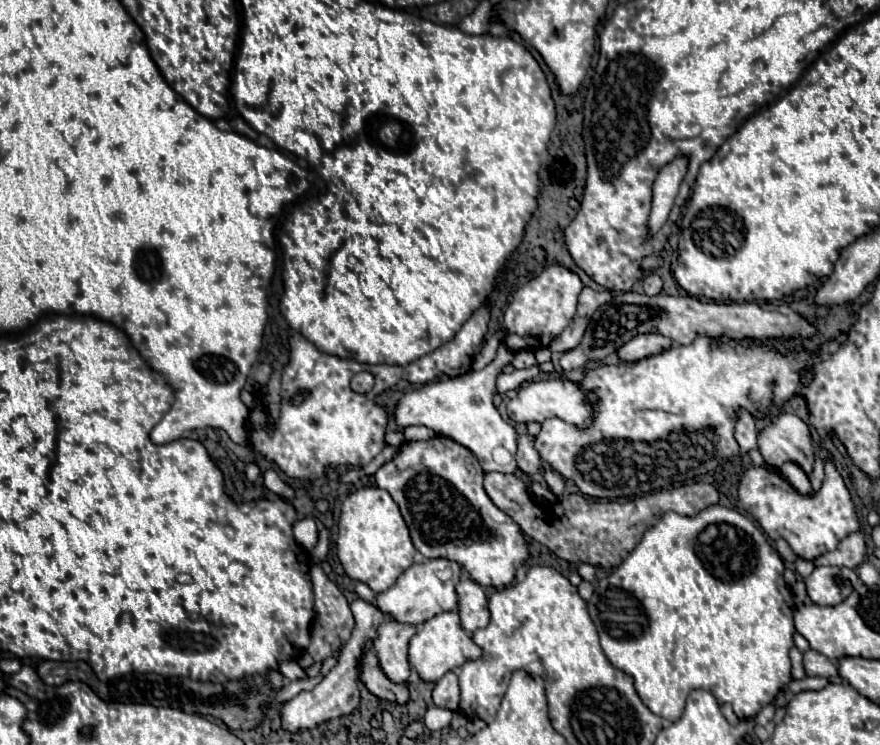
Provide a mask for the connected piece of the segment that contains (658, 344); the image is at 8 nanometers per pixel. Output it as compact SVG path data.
M641 334L641 336L635 336L633 340L629 340L627 344L623 344L617 350L617 356L623 362L637 362L641 358L659 354L659 352L667 350L669 346L671 346L671 340L661 334Z

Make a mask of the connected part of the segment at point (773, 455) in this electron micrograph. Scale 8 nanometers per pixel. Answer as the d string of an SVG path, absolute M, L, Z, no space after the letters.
M781 412L769 426L757 432L759 452L769 466L781 468L783 462L797 462L807 474L813 468L813 444L807 424L795 414Z

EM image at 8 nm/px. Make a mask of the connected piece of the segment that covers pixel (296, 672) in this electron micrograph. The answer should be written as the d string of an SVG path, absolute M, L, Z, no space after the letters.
M295 660L280 662L279 669L281 673L291 681L307 676L304 669L302 669Z

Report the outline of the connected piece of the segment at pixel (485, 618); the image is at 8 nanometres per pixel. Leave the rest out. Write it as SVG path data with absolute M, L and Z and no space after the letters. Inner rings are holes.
M465 576L457 584L457 594L459 594L459 616L461 616L461 626L469 632L475 632L477 628L485 628L489 624L489 608L487 608L487 596L483 588Z

